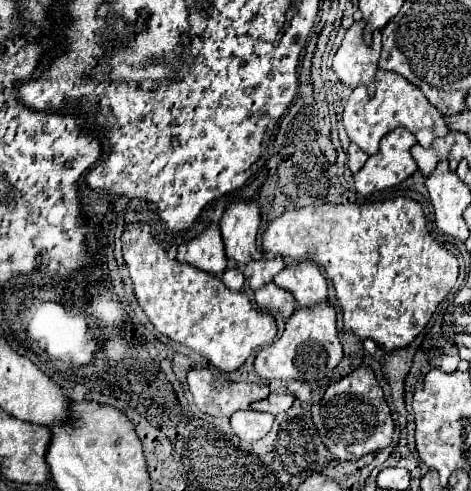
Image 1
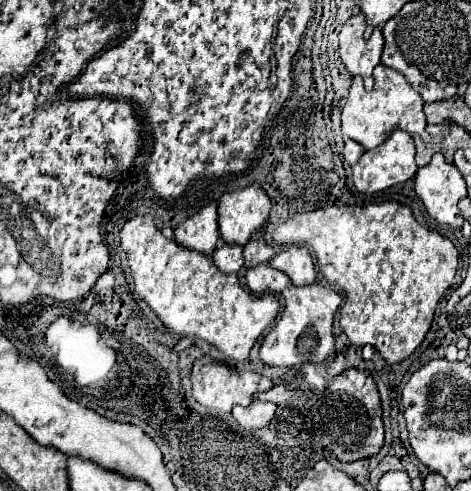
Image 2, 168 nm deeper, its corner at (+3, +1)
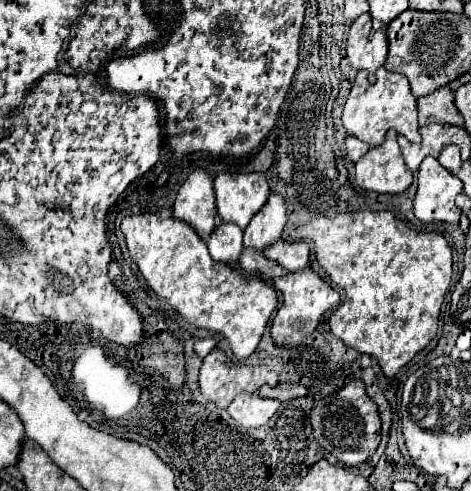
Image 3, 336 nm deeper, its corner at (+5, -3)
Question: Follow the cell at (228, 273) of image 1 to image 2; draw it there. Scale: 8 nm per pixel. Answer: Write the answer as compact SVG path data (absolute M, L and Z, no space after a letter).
M221 243L213 253L213 261L223 273L239 273L243 267L243 249L237 245Z

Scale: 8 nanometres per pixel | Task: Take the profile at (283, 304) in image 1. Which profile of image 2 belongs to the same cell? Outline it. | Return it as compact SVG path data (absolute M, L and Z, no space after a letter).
M257 265L257 269L247 269L247 285L251 289L251 293L255 295L263 295L263 293L283 293L283 289L287 289L291 285L289 277L285 277L285 273L273 269L271 265Z

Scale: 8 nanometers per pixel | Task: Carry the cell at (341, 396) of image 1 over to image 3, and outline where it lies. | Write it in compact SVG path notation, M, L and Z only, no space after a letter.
M353 379L343 389L333 393L331 397L317 401L309 413L309 419L313 425L313 435L319 441L319 445L325 451L333 453L337 457L337 461L341 461L345 465L355 467L355 465L367 461L377 451L381 419L379 419L377 405L365 393L365 385L361 379Z

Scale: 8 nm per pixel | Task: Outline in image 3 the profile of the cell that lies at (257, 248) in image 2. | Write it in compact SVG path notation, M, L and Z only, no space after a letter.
M271 191L267 205L263 205L263 209L259 209L259 213L251 219L251 225L247 225L243 245L261 249L275 243L281 237L285 223L287 223L285 199L279 193Z

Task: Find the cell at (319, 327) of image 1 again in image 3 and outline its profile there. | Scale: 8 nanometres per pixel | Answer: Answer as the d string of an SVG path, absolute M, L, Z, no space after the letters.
M311 267L293 271L293 273L285 273L283 277L275 277L273 279L275 289L279 289L283 293L283 307L277 311L277 317L273 321L273 329L271 329L271 337L279 347L297 347L301 343L301 339L305 339L309 333L313 333L313 329L317 327L321 315L325 311L329 311L331 307L339 305L339 293L327 285Z

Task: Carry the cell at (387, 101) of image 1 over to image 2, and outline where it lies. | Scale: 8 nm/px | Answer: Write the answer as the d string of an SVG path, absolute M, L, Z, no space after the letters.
M377 65L377 69L373 71L373 79L375 79L373 91L365 91L363 79L353 77L353 85L349 89L349 97L343 107L343 115L341 115L343 135L361 143L365 149L375 149L395 129L407 131L411 135L423 135L427 127L425 113L423 113L423 101L419 93L405 81L405 77L401 73L395 73L389 67Z

